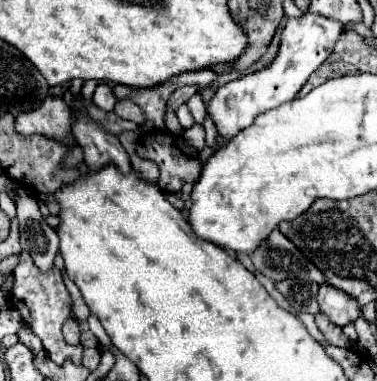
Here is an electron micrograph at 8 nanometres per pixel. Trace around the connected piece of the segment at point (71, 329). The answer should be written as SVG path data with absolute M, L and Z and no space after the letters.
M68 321L64 325L64 337L72 345L78 345L80 343L80 329L78 329L78 323L76 321Z

